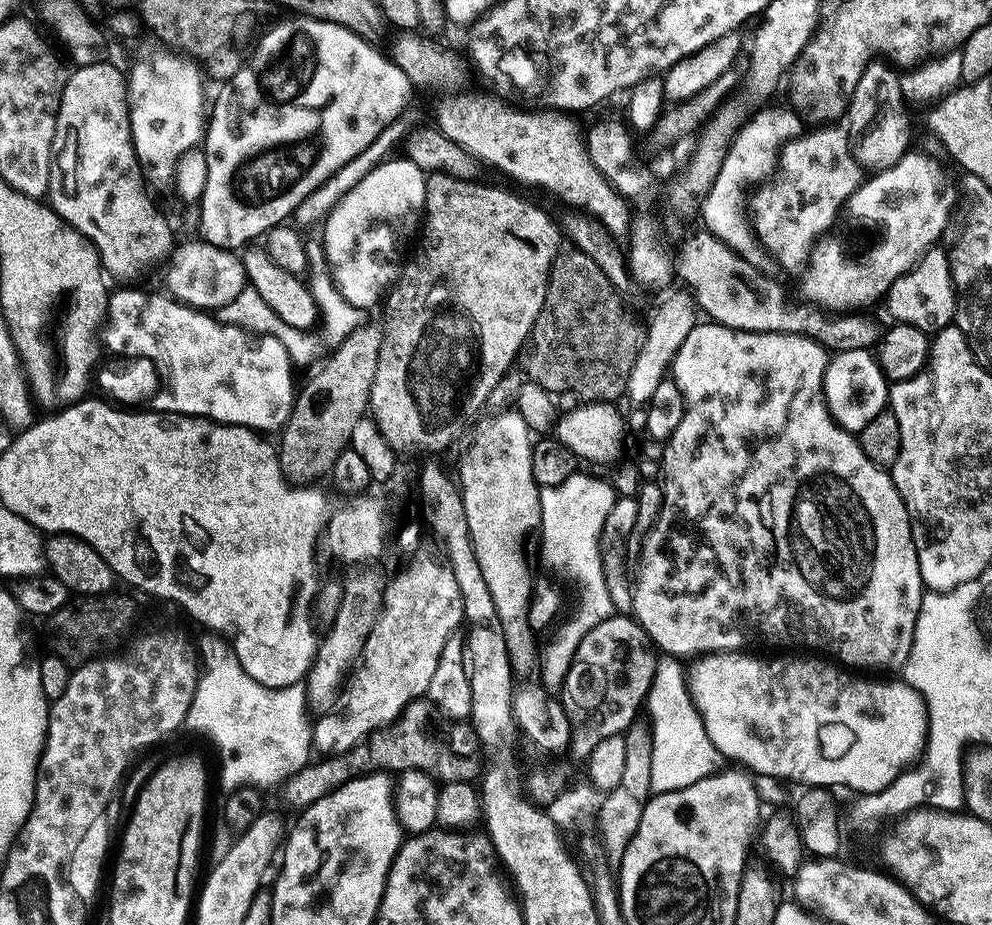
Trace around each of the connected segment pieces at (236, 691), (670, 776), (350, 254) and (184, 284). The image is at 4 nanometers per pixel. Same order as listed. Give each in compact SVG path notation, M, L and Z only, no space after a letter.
M204 634L198 640L198 656L202 661L200 680L190 702L186 728L192 732L201 732L216 743L220 751L220 784L225 793L231 794L241 789L261 790L272 788L275 784L283 785L298 770L309 763L308 751L313 751L312 728L305 725L306 688L303 683L291 684L285 688L262 686L238 662L236 650L223 635Z
M667 654L661 655L656 661L656 672L653 674L652 685L649 687L646 699L647 717L650 719L653 734L653 762L651 763L650 782L651 791L673 792L679 788L690 786L702 778L713 775L712 756L714 749L710 738L706 734L706 726L700 717L700 711L696 709L696 704L692 696L688 693L688 683L685 671L681 668L681 661L675 656Z
M399 158L400 160L388 160L385 164L380 164L377 168L372 168L348 193L341 195L336 202L335 207L328 213L323 221L322 229L324 228L324 260L328 263L328 272L332 275L335 291L342 294L342 298L346 298L346 302L350 302L354 306L371 310L372 307L381 303L382 297L393 287L394 281L399 277L402 267L402 259L400 260L400 251L404 248L404 243L408 239L413 239L414 233L417 231L418 225L422 220L424 210L424 199L426 198L426 173L424 169L417 166L414 161L407 158Z
M188 238L185 244L177 243L170 262L180 262L180 276L169 290L175 299L190 308L215 310L234 302L246 286L244 266L235 251L210 245L201 238Z

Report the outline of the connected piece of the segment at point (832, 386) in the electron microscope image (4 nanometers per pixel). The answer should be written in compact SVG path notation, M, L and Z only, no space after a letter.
M869 349L837 352L829 359L824 371L824 405L840 427L845 428L847 432L859 434L862 426L870 422L870 418L885 411L889 387L889 381L876 365L876 357Z

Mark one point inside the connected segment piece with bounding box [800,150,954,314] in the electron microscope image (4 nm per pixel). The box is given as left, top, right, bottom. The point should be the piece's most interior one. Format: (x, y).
(890, 221)

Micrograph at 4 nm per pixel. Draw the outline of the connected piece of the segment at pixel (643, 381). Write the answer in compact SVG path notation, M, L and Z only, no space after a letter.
M683 290L678 294L672 294L664 299L658 310L653 314L650 326L647 325L645 340L638 358L631 367L630 378L627 379L627 399L631 399L640 406L647 405L652 399L654 391L657 390L662 380L665 379L667 370L671 365L677 350L681 348L682 342L686 340L690 330L698 323L698 307L693 293Z

